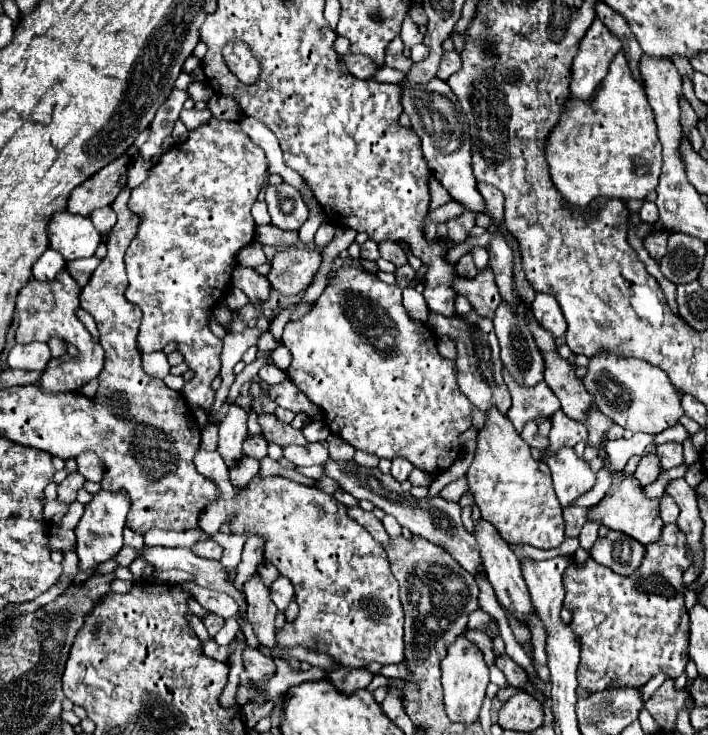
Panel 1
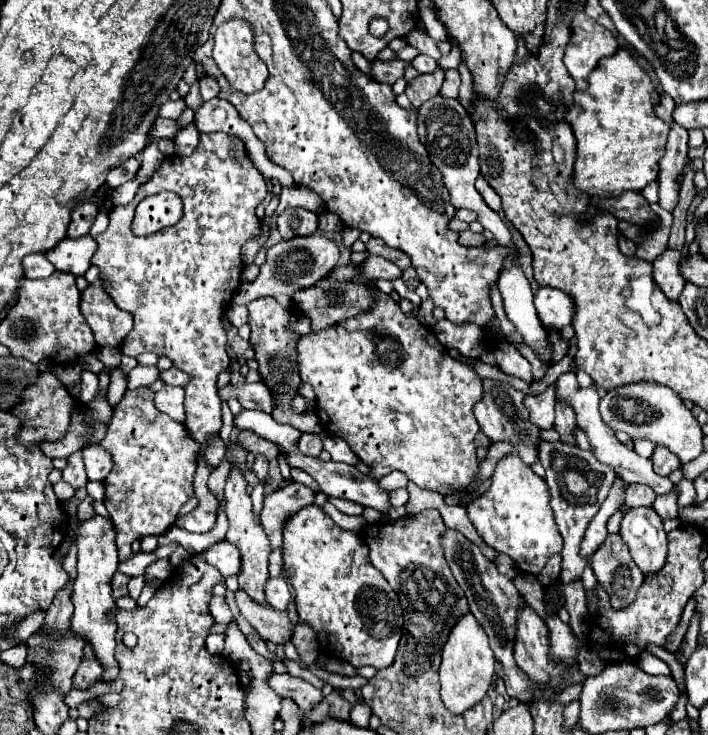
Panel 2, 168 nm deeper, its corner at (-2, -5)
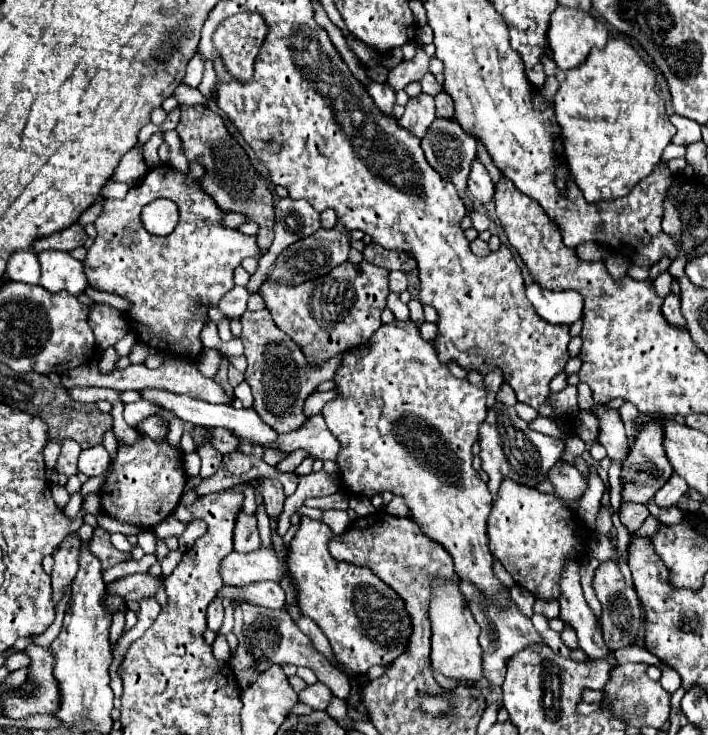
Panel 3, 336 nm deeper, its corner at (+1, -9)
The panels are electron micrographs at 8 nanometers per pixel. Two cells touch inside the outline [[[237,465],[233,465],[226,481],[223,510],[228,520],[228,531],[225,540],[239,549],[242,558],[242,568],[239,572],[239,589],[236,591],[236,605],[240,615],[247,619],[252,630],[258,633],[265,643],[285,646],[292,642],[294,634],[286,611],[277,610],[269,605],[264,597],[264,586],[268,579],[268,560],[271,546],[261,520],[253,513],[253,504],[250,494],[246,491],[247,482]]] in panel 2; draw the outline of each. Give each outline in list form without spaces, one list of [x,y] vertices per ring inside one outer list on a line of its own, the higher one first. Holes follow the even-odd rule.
[[[233,465],[226,481],[224,492],[223,510],[228,520],[228,531],[225,540],[239,549],[242,558],[242,568],[239,572],[239,587],[245,591],[251,599],[257,602],[266,602],[264,586],[268,579],[268,560],[271,554],[271,546],[261,520],[253,513],[253,504],[250,494],[246,491],[247,482],[237,465]]]
[[[241,588],[236,591],[236,605],[240,615],[247,619],[252,630],[265,643],[285,646],[292,642],[294,634],[286,611],[277,610],[267,602],[251,599]]]

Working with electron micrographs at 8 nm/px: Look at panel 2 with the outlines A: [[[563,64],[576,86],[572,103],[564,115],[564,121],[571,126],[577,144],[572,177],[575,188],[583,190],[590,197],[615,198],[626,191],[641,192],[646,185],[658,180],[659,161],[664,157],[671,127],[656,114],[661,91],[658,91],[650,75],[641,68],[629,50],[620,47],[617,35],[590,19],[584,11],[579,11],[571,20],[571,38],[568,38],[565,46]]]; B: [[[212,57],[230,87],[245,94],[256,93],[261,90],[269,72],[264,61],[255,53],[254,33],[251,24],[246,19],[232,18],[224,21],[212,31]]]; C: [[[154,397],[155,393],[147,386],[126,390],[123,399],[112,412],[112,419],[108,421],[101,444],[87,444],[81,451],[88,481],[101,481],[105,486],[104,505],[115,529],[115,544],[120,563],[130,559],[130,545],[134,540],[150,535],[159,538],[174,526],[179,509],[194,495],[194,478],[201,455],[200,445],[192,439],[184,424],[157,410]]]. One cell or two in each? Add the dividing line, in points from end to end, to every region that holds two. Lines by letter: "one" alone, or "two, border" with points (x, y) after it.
A: two, border (620, 48), (605, 56), (588, 73), (585, 78), (586, 87), (584, 89), (576, 88)
B: one
C: two, border (100, 444), (106, 449), (112, 460), (112, 466), (102, 481)

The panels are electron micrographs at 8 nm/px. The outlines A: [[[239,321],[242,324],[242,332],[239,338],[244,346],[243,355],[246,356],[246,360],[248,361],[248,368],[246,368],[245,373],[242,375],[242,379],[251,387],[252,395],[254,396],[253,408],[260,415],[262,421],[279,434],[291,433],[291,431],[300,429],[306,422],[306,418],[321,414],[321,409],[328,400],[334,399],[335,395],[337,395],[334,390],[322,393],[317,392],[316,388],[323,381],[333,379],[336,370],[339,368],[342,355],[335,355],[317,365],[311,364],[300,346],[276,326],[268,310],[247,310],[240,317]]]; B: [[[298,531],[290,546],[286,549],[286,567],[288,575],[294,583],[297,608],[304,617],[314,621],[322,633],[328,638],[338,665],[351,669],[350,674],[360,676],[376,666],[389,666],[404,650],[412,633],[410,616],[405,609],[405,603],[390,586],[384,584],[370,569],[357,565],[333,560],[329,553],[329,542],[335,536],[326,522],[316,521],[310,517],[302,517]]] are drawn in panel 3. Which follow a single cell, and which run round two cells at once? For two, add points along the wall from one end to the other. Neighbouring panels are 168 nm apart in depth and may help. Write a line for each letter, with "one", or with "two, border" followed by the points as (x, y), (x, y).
A: two, border (315, 390), (303, 402), (302, 412), (307, 417)
B: one

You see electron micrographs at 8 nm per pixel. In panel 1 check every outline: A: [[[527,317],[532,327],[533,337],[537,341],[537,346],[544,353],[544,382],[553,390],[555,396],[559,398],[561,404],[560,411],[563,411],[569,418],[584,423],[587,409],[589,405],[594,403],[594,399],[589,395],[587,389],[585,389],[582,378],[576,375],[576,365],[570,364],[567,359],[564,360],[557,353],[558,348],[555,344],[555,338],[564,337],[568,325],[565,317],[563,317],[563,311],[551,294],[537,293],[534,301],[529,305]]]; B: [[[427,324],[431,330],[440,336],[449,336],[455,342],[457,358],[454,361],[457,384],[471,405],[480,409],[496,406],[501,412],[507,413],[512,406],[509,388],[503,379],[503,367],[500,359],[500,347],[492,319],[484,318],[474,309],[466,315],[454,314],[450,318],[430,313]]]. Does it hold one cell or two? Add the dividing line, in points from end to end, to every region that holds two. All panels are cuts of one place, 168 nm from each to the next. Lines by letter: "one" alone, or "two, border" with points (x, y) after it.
A: two, border (529, 309), (537, 324), (555, 337)
B: one

